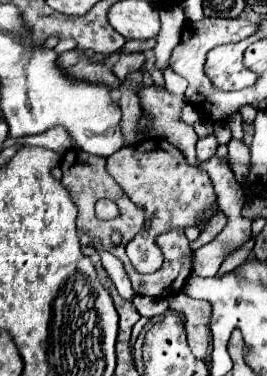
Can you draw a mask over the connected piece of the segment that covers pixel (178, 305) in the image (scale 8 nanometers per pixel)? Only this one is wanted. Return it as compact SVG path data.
M179 292L169 298L169 308L185 316L185 330L191 352L195 354L195 358L205 360L211 346L211 330L209 330L211 304L207 300L193 300L183 292Z

